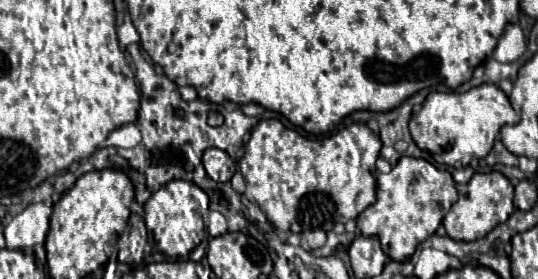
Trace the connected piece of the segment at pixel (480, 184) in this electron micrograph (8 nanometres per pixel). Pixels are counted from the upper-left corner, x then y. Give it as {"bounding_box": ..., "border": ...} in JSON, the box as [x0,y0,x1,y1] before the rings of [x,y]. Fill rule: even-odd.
{"bounding_box":[443,172,513,240],"border":[[[501,172],[475,174],[467,184],[467,192],[451,206],[443,218],[447,236],[453,240],[479,240],[487,236],[497,224],[507,222],[513,212],[513,186]]]}

